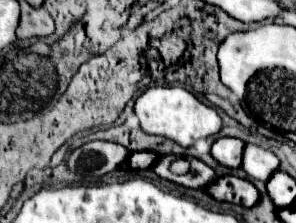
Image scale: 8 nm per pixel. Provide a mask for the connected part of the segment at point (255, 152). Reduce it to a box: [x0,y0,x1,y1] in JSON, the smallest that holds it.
[242,144,280,182]

